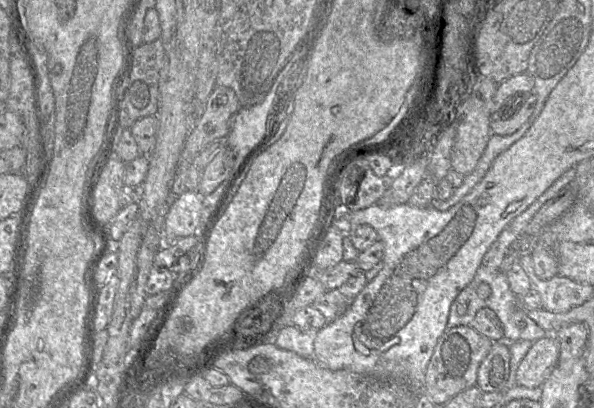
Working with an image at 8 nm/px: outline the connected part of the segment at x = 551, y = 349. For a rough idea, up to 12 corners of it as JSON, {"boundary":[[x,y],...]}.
{"boundary":[[554,334],[535,341],[516,372],[517,385],[542,387],[557,366]]}

